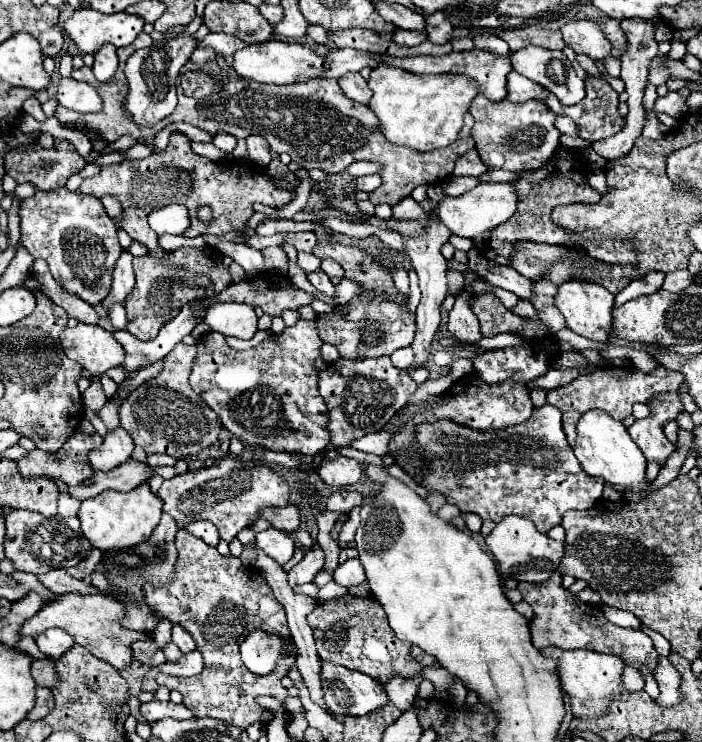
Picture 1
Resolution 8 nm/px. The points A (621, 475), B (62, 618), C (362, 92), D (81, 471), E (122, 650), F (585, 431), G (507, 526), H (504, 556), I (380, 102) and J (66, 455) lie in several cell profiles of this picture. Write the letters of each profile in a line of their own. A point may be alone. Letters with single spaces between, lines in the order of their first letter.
A F
B E
C
D J
G H
I

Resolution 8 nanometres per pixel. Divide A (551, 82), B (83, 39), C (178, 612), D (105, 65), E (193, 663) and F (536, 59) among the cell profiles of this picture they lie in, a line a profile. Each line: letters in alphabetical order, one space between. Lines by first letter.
A F
B
C
D
E

